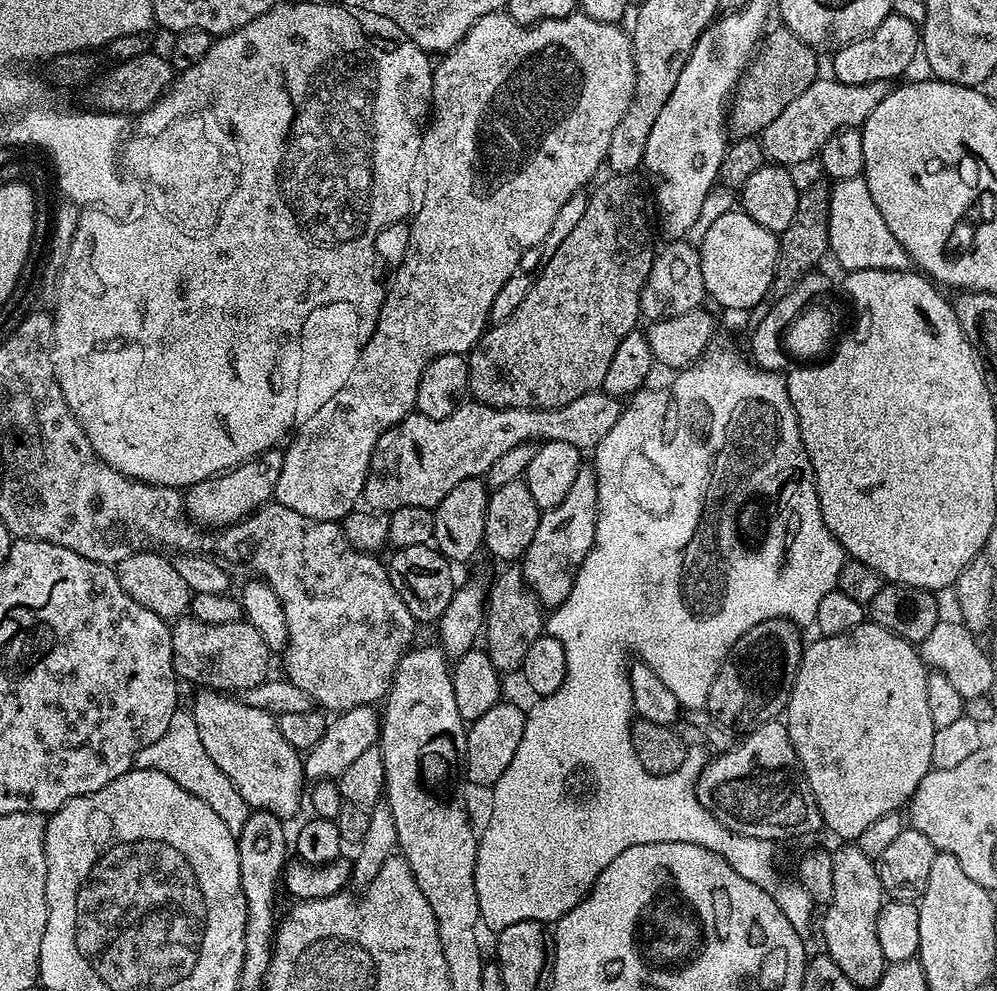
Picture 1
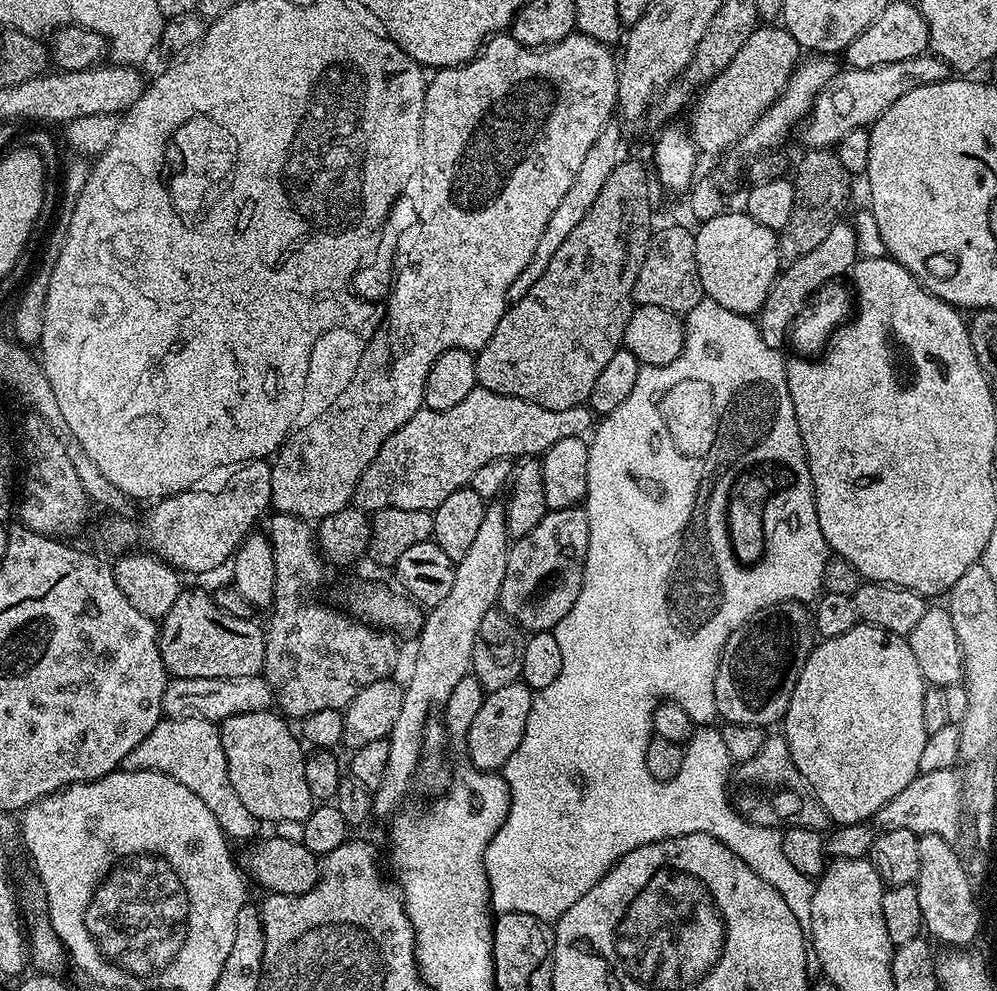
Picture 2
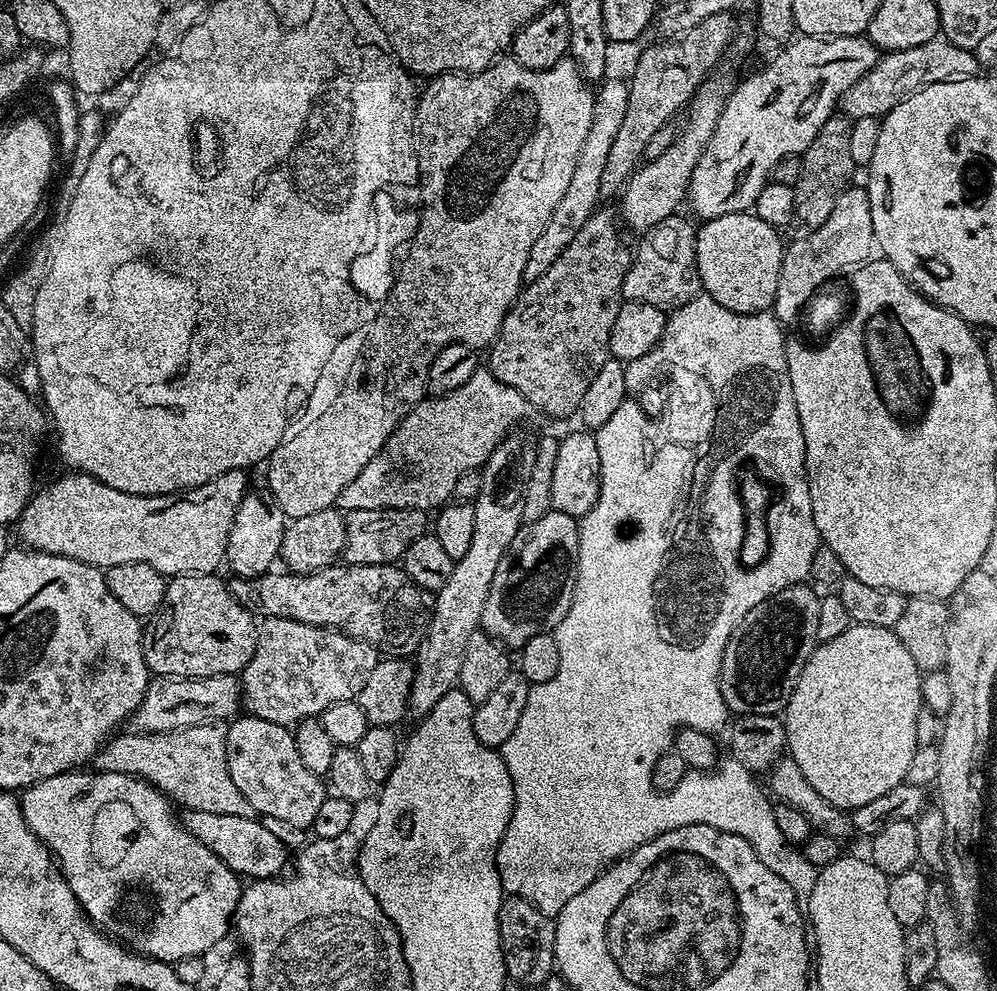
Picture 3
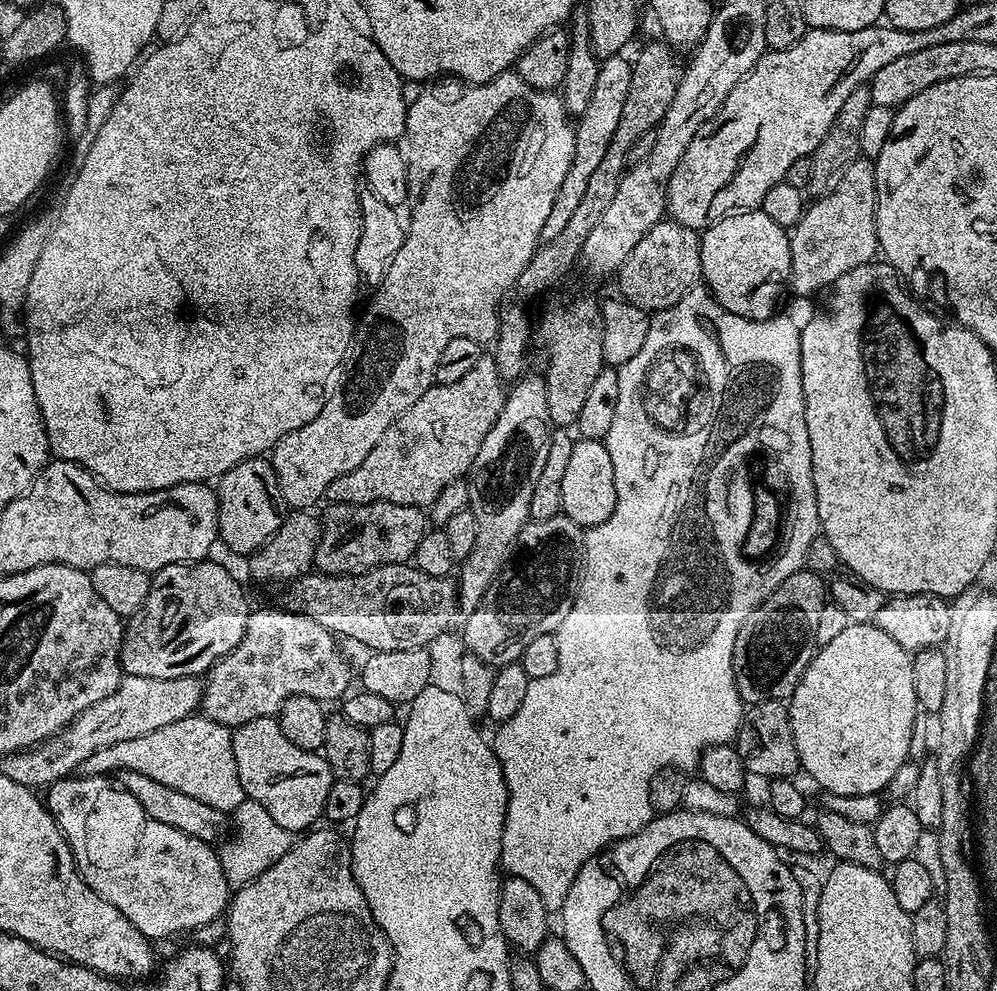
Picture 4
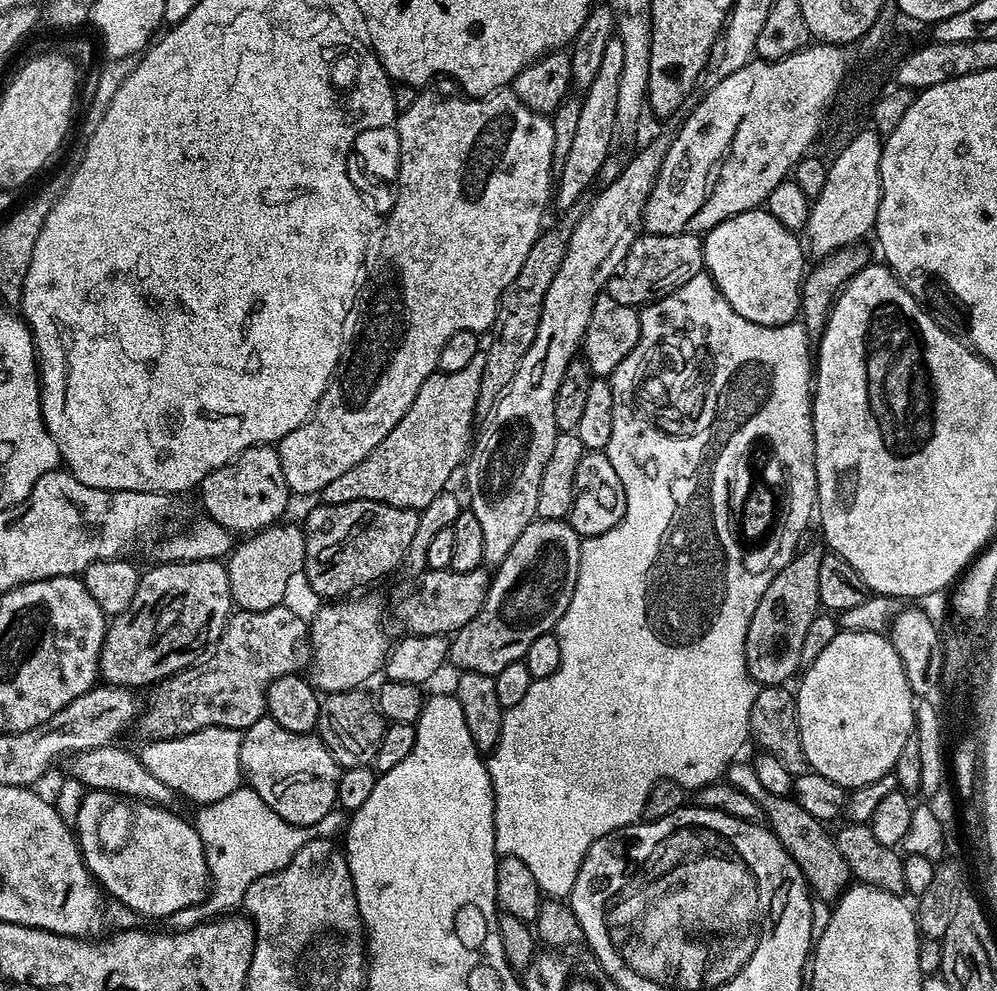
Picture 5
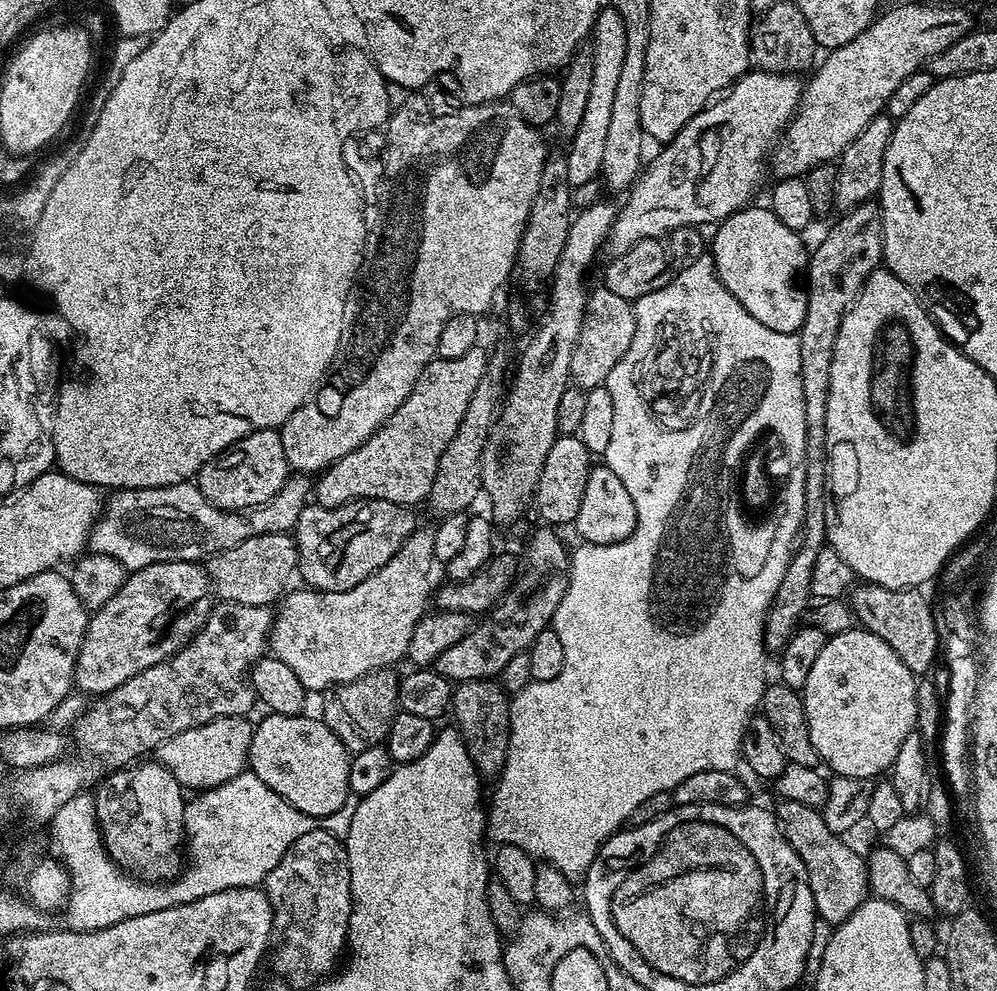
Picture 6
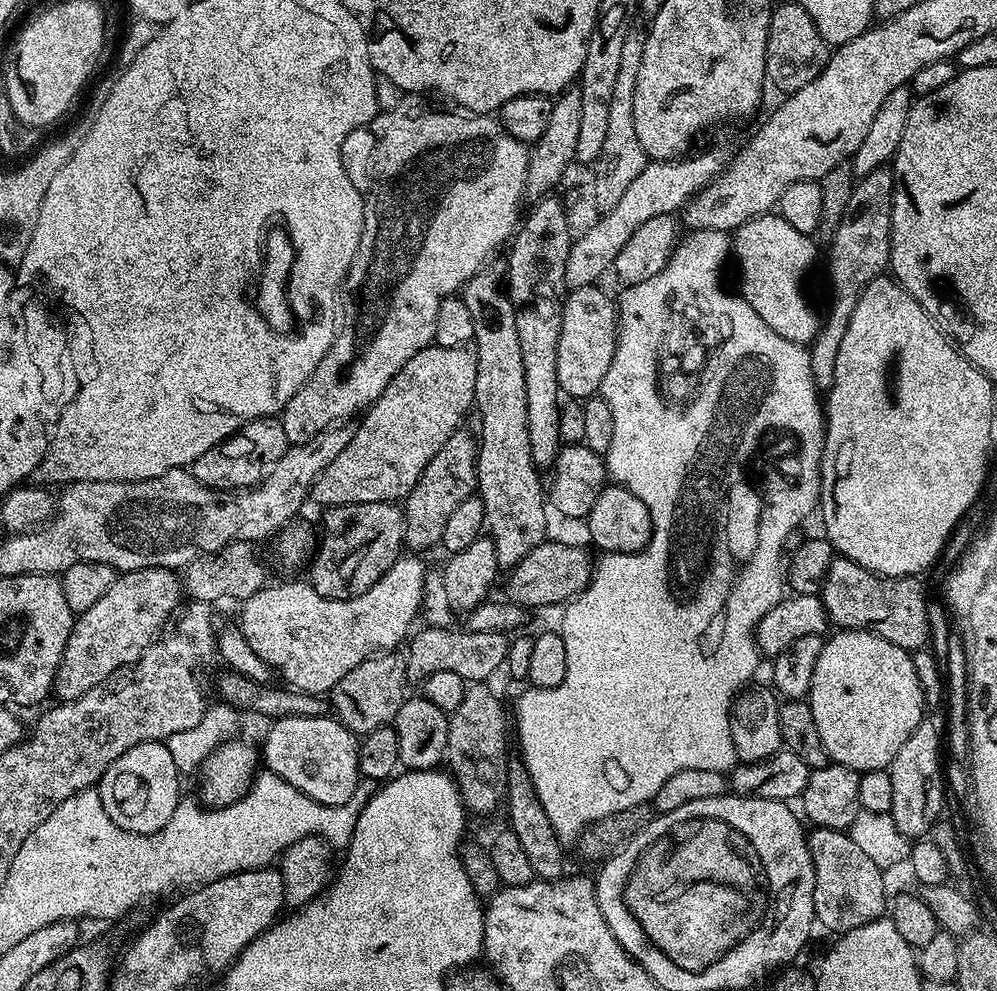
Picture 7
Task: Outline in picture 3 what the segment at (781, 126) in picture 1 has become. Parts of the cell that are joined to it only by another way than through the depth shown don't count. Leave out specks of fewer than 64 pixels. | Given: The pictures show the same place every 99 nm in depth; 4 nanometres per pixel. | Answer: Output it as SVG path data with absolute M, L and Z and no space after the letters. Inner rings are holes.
M943 38L914 46L910 50L885 52L873 68L862 74L862 78L858 78L850 90L846 90L842 101L843 115L852 120L871 116L883 118L887 112L894 110L894 106L898 106L898 102L926 86L934 86L938 82L958 82L977 75L981 68L976 55L975 51L954 46Z

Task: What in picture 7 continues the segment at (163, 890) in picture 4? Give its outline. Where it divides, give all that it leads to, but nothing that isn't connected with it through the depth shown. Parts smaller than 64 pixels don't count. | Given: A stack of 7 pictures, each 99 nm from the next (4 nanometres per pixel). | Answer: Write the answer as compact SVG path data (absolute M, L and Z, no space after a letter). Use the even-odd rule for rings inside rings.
M147 740L119 756L113 764L104 772L104 777L99 782L102 806L111 820L122 830L134 834L154 834L162 830L172 820L174 810L180 804L180 779L182 773L176 768L174 759L171 757L167 743L158 740Z

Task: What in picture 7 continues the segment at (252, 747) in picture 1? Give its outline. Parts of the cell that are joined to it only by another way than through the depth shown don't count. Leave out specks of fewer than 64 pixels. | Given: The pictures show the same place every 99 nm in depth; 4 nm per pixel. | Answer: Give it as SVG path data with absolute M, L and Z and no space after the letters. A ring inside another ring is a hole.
M331 715L282 716L271 721L262 744L262 764L302 794L326 806L345 804L362 782L358 770L360 740L357 733Z

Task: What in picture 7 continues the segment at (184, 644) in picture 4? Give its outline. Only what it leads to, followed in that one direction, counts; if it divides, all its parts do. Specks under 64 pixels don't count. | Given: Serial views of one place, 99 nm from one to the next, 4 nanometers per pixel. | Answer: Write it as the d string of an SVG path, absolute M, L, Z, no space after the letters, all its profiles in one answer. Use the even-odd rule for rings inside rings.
M143 568L117 575L114 586L106 590L106 595L99 602L94 602L90 610L79 613L72 621L64 657L52 683L55 699L60 702L77 700L82 694L86 694L86 690L94 690L98 682L110 678L110 674L126 667L127 664L134 663L152 645L153 640L161 635L162 629L173 619L174 613L181 604L182 580L171 568Z

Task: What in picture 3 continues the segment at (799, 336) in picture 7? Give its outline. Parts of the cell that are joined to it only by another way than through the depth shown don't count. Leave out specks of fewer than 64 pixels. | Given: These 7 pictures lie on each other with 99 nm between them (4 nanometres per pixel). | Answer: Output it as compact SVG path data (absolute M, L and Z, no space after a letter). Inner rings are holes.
M751 211L722 214L713 220L703 221L696 228L696 261L700 275L700 287L718 306L726 306L731 312L767 312L778 290L778 274L782 266L785 245L780 244L781 233L762 222Z

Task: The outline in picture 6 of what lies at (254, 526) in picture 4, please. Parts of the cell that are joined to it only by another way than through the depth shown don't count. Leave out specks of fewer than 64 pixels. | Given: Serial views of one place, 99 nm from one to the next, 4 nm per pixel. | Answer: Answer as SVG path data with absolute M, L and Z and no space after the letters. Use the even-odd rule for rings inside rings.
M263 428L246 434L241 440L231 444L226 451L202 465L194 477L194 483L200 493L222 511L247 512L249 508L257 508L270 502L270 498L274 498L274 494L282 490L289 475L286 450L282 450L279 431Z

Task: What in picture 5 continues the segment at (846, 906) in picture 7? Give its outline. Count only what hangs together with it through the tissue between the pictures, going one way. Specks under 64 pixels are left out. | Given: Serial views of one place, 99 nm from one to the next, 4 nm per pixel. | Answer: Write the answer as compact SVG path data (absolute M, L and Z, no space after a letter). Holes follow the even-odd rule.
M733 762L727 765L727 783L742 790L742 794L750 794L750 798L754 798L754 802L758 802L767 827L772 829L778 842L782 842L782 846L792 855L794 862L802 870L811 895L817 901L835 902L839 900L841 892L849 887L853 875L846 864L846 858L842 858L842 854L838 854L838 846L833 833L824 829L827 828L825 821L814 818L814 814L810 814L810 810L803 808L792 796L770 794L766 790L766 786L762 786L762 782L758 782L758 774L754 774L751 763L740 763Z

